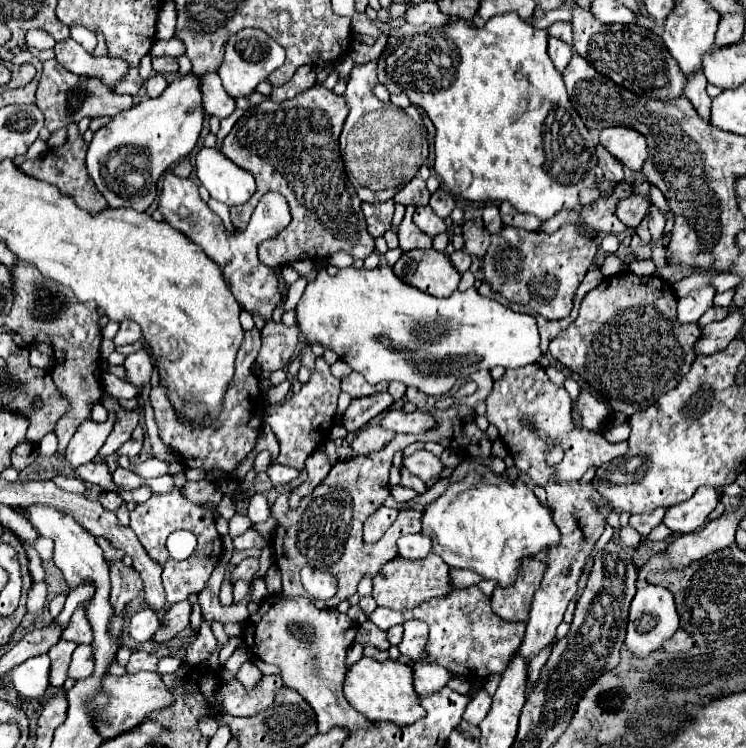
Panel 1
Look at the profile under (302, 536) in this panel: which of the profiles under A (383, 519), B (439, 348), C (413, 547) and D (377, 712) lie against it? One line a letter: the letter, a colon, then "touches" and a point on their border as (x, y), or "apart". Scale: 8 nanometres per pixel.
A: touches (384, 532)
B: touches (419, 390)
C: touches (401, 536)
D: apart

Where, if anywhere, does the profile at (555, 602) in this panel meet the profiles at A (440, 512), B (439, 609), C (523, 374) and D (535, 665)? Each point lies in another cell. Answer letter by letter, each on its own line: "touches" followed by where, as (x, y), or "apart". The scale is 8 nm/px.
A: touches (554, 525)
B: touches (523, 635)
C: touches (561, 481)
D: touches (539, 652)

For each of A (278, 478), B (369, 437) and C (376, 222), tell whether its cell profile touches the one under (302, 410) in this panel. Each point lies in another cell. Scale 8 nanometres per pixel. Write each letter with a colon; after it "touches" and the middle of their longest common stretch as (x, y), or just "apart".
A: touches (288, 466)
B: apart
C: apart

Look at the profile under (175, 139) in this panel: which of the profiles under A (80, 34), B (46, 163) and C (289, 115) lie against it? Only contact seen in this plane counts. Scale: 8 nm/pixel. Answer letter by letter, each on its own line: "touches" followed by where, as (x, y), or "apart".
A: apart
B: touches (92, 180)
C: apart

